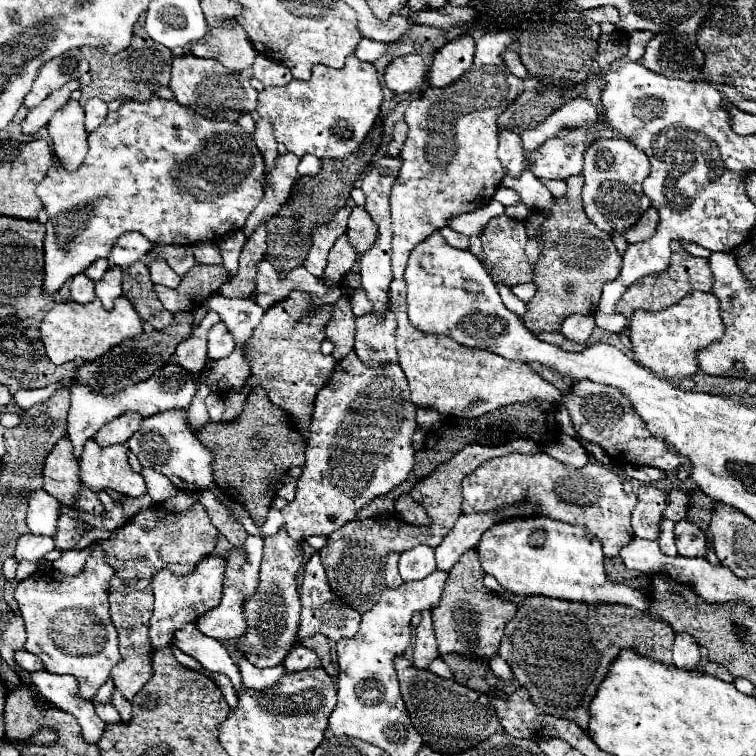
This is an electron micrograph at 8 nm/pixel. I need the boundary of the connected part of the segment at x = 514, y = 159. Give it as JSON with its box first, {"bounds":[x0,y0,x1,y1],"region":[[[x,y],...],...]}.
{"bounds":[498,128,524,176],"region":[[[502,128],[498,132],[498,158],[510,176],[520,176],[520,172],[524,170],[524,150],[520,132],[512,128]]]}

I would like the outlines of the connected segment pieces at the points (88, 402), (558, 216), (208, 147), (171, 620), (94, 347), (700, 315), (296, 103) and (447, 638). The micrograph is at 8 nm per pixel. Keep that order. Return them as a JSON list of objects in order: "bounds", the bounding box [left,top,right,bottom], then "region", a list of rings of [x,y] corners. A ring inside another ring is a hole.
[{"bounds":[68,362,196,460],"region":[[[170,362],[162,368],[158,368],[150,378],[132,384],[128,388],[122,388],[120,392],[114,394],[98,394],[94,388],[86,386],[86,384],[72,384],[72,400],[70,400],[70,414],[68,414],[68,438],[72,440],[74,446],[74,456],[76,460],[80,460],[82,456],[82,448],[86,444],[88,438],[92,438],[106,422],[122,416],[124,412],[138,412],[142,418],[154,416],[158,412],[164,410],[172,410],[172,408],[188,408],[194,394],[196,394],[196,382],[192,380],[192,376],[178,364]]]},{"bounds":[524,176,622,332],"region":[[[570,176],[566,186],[566,194],[556,198],[550,210],[532,210],[532,214],[524,220],[528,234],[538,234],[544,244],[534,266],[536,294],[528,302],[528,312],[524,314],[524,324],[530,330],[556,332],[560,320],[572,312],[594,314],[604,282],[614,280],[620,274],[622,258],[616,252],[612,238],[584,216],[584,208],[580,204],[580,192],[584,186],[582,176]],[[568,284],[574,286],[572,292],[566,292]]]},{"bounds":[36,96,264,294],"region":[[[152,96],[148,102],[126,102],[122,104],[116,112],[108,112],[104,124],[100,124],[100,128],[96,128],[94,132],[90,132],[88,136],[88,144],[90,144],[90,152],[86,156],[86,160],[78,166],[78,170],[68,172],[64,166],[56,166],[54,174],[48,174],[40,186],[36,188],[36,194],[40,196],[46,212],[48,212],[48,222],[46,222],[46,236],[44,236],[44,292],[46,294],[54,294],[62,288],[62,284],[76,276],[82,274],[94,260],[98,258],[108,258],[112,244],[116,244],[116,240],[126,234],[126,232],[140,232],[144,234],[150,242],[154,244],[180,244],[180,246],[192,246],[198,244],[202,240],[220,240],[226,234],[240,230],[244,226],[244,220],[252,214],[252,208],[256,208],[256,204],[260,202],[262,192],[262,180],[264,180],[264,156],[258,150],[258,146],[254,144],[252,136],[248,132],[244,132],[244,128],[238,122],[228,122],[228,120],[216,120],[216,118],[204,118],[198,112],[192,112],[192,108],[188,106],[180,106],[174,98],[172,100],[164,100],[158,96]]]},{"bounds":[150,558,224,648],"region":[[[204,558],[196,570],[188,576],[174,576],[172,572],[158,572],[152,578],[154,590],[154,614],[150,619],[150,640],[154,648],[164,648],[172,640],[172,634],[184,624],[194,622],[200,614],[216,608],[222,600],[222,580],[224,580],[224,558]]]},{"bounds":[40,296,142,364],"region":[[[120,296],[114,304],[112,310],[104,310],[98,298],[94,298],[88,304],[78,304],[78,302],[64,302],[56,304],[42,320],[40,324],[40,340],[46,348],[46,356],[54,364],[64,364],[72,362],[76,358],[84,360],[94,360],[102,356],[106,350],[112,346],[120,344],[126,338],[134,338],[142,334],[142,320],[132,308],[130,300]]]},{"bounds":[630,292,724,378],"region":[[[690,292],[680,302],[658,312],[638,310],[632,314],[630,340],[638,362],[658,374],[660,378],[684,378],[694,376],[696,352],[704,344],[712,344],[724,336],[724,324],[720,324],[720,310],[716,298],[710,292]]]},{"bounds":[256,54,382,158],"region":[[[350,54],[340,70],[316,66],[308,82],[292,80],[282,88],[264,88],[258,94],[256,110],[262,118],[270,118],[276,140],[298,158],[306,154],[316,158],[346,158],[364,142],[380,114],[380,104],[382,86],[374,66]]]},{"bounds":[430,548,516,658],"region":[[[472,548],[460,556],[454,568],[448,572],[446,586],[442,590],[440,602],[430,610],[434,622],[434,634],[438,640],[440,654],[464,654],[470,658],[484,658],[498,652],[500,640],[504,636],[504,626],[516,614],[516,604],[502,600],[498,594],[482,584],[484,570],[478,560],[478,552]]]}]

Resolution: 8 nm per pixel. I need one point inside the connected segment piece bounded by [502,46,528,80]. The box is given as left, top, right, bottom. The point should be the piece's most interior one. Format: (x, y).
(510, 56)

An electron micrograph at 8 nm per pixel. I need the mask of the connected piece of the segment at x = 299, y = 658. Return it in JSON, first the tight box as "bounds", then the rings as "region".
{"bounds":[284,644,320,672],"region":[[[298,644],[290,650],[290,654],[284,660],[284,668],[288,672],[300,672],[300,670],[308,670],[308,668],[320,668],[320,658],[316,656],[314,650]]]}

